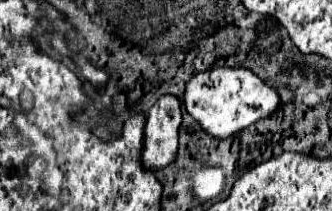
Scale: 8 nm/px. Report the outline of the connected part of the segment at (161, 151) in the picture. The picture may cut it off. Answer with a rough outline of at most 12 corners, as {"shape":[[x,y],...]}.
{"shape":[[163,95],[149,109],[143,165],[175,159],[181,99]]}

